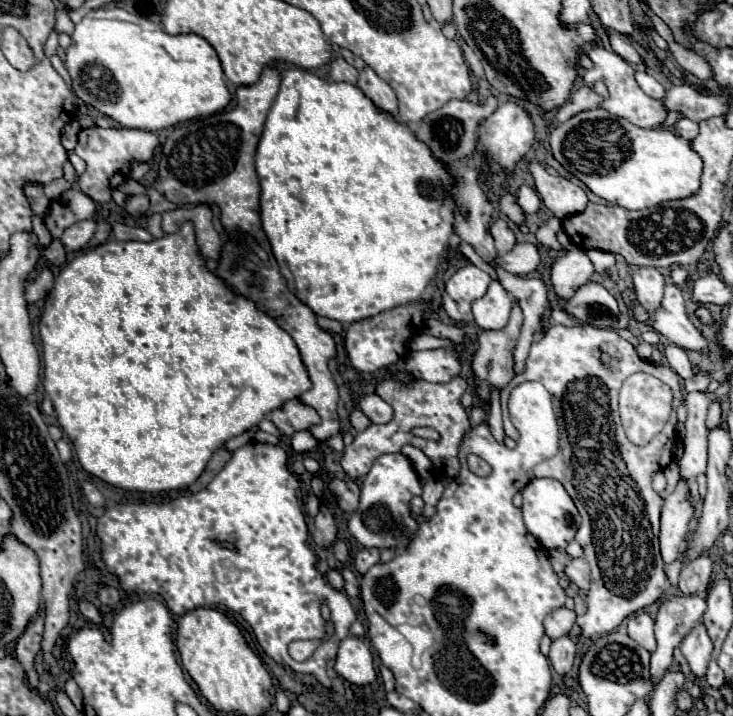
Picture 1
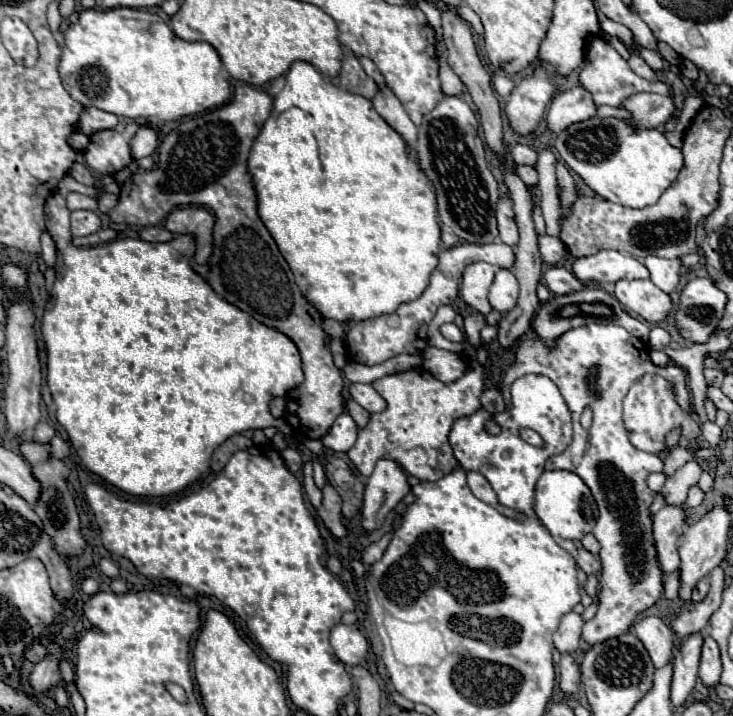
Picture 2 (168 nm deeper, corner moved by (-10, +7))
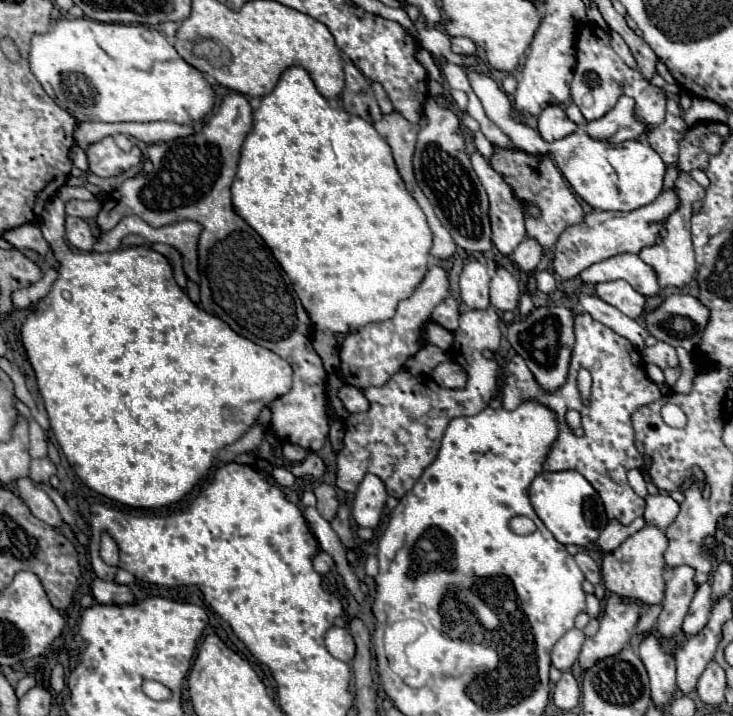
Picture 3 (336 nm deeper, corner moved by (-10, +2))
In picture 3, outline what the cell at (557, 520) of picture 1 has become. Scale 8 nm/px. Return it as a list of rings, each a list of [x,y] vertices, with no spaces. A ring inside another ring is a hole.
[[[578,471],[542,472],[530,485],[530,503],[546,529],[562,545],[586,547],[594,543],[608,519],[596,489]]]

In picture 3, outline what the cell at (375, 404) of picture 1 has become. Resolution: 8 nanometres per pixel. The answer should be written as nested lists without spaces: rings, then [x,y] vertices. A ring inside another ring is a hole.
[[[342,385],[338,389],[338,397],[340,401],[344,403],[344,407],[350,411],[350,413],[358,413],[358,411],[366,411],[370,405],[364,397],[364,393],[352,385]]]

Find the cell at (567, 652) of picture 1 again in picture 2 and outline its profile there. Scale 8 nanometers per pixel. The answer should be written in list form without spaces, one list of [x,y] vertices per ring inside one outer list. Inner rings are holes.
[[[562,654],[560,660],[560,688],[562,692],[574,694],[580,688],[580,668],[572,654]]]

